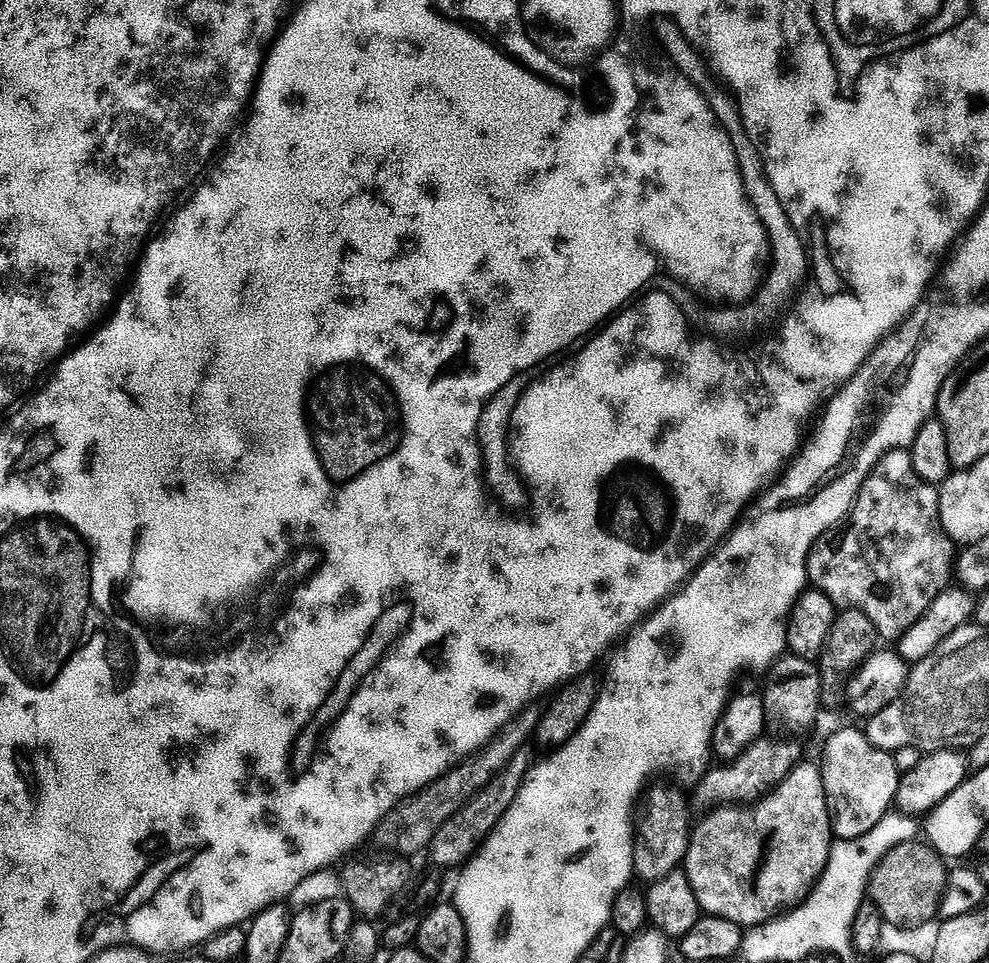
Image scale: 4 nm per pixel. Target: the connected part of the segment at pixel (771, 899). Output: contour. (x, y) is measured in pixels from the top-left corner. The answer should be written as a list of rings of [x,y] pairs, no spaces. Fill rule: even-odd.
[[[800,762],[788,777],[755,804],[719,807],[691,829],[682,870],[688,875],[701,913],[736,923],[740,929],[759,929],[801,905],[826,870],[834,843],[832,817],[819,767]]]

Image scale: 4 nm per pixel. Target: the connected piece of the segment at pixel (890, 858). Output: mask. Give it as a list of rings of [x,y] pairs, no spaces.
[[[920,838],[890,849],[873,870],[870,881],[870,900],[884,915],[883,923],[923,928],[929,921],[935,921],[948,889],[950,869],[946,865],[944,856]]]

